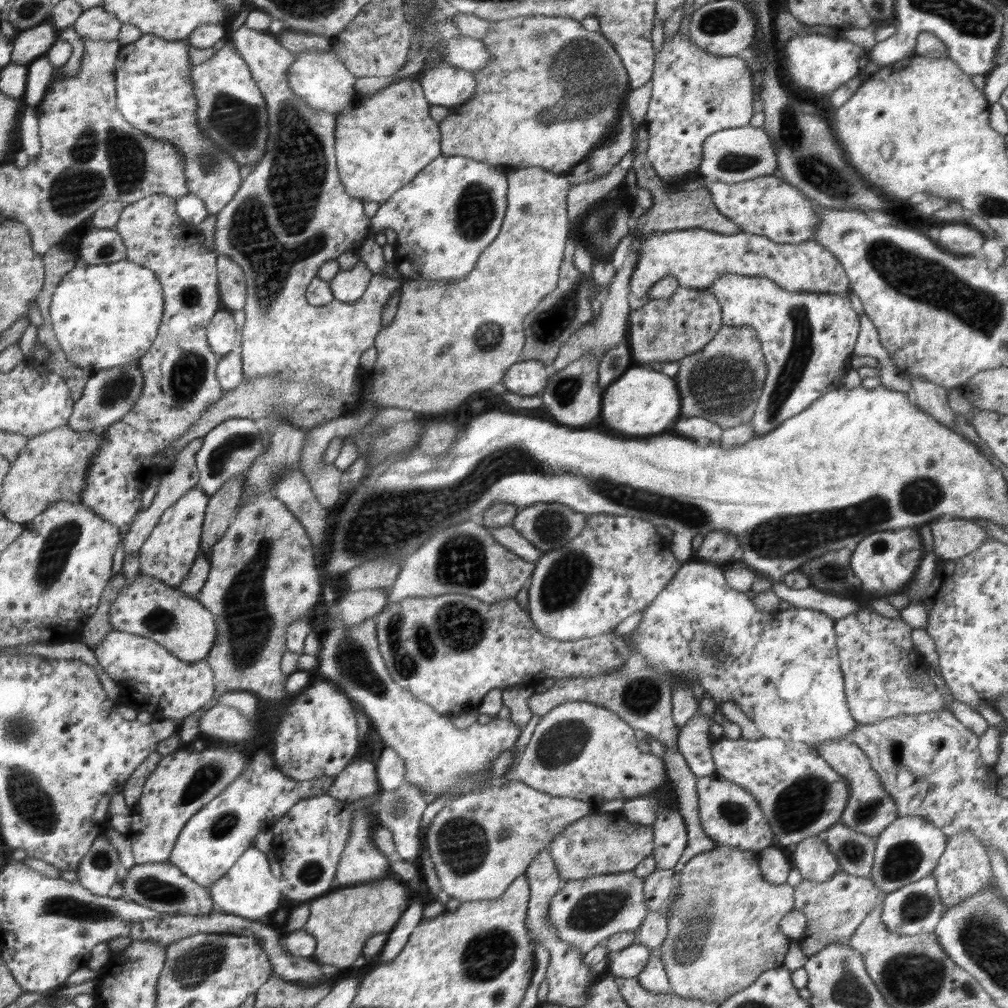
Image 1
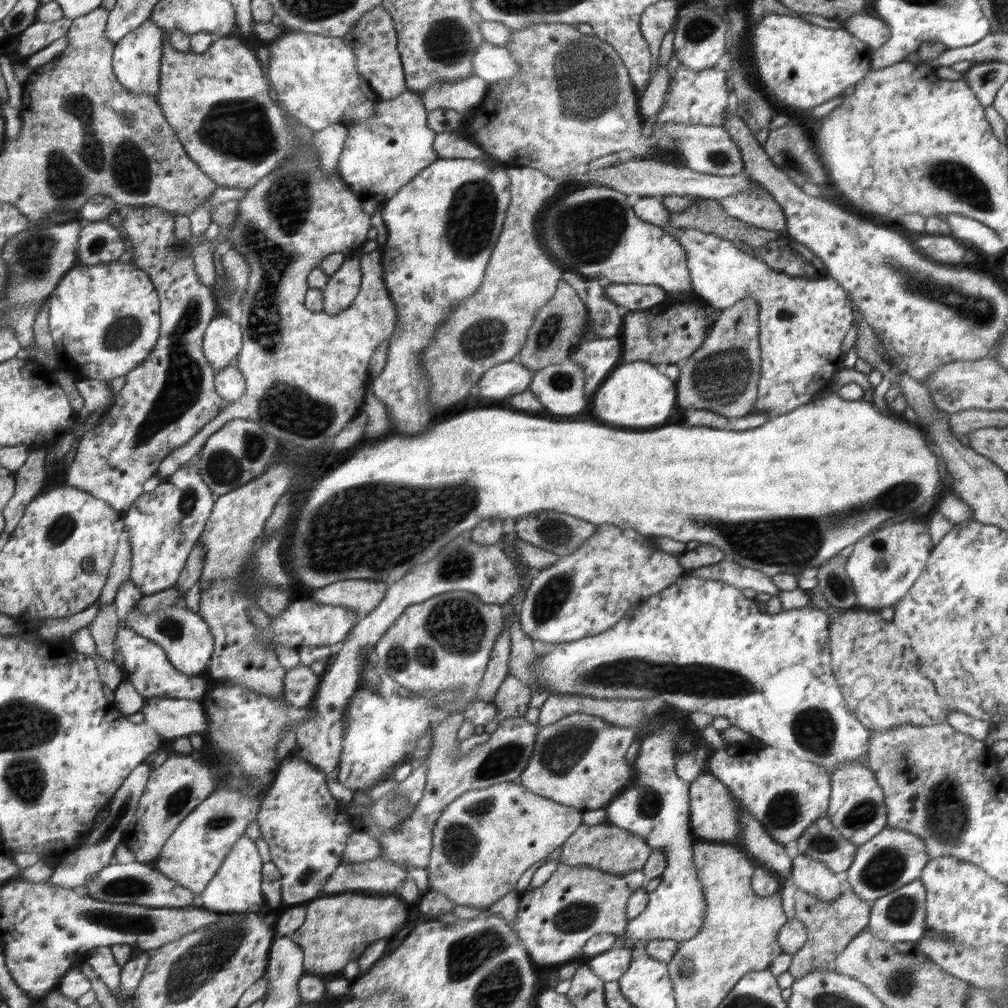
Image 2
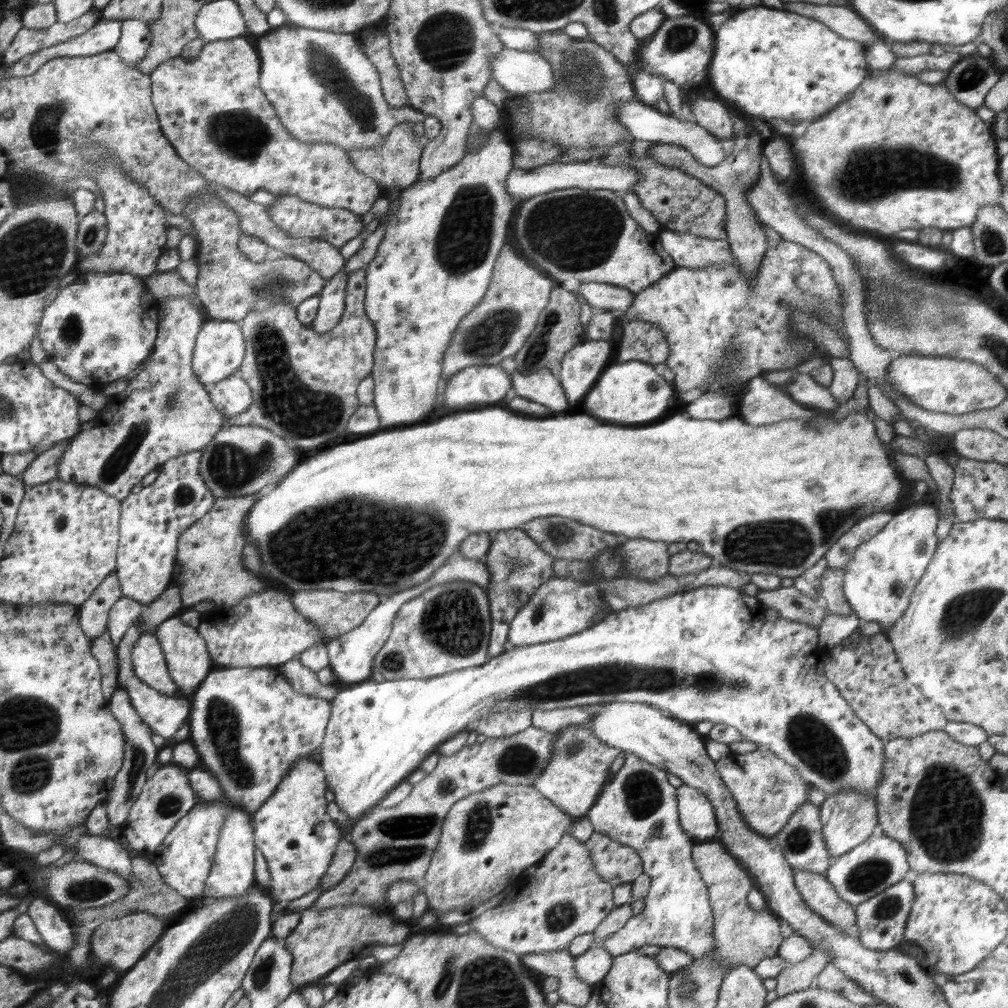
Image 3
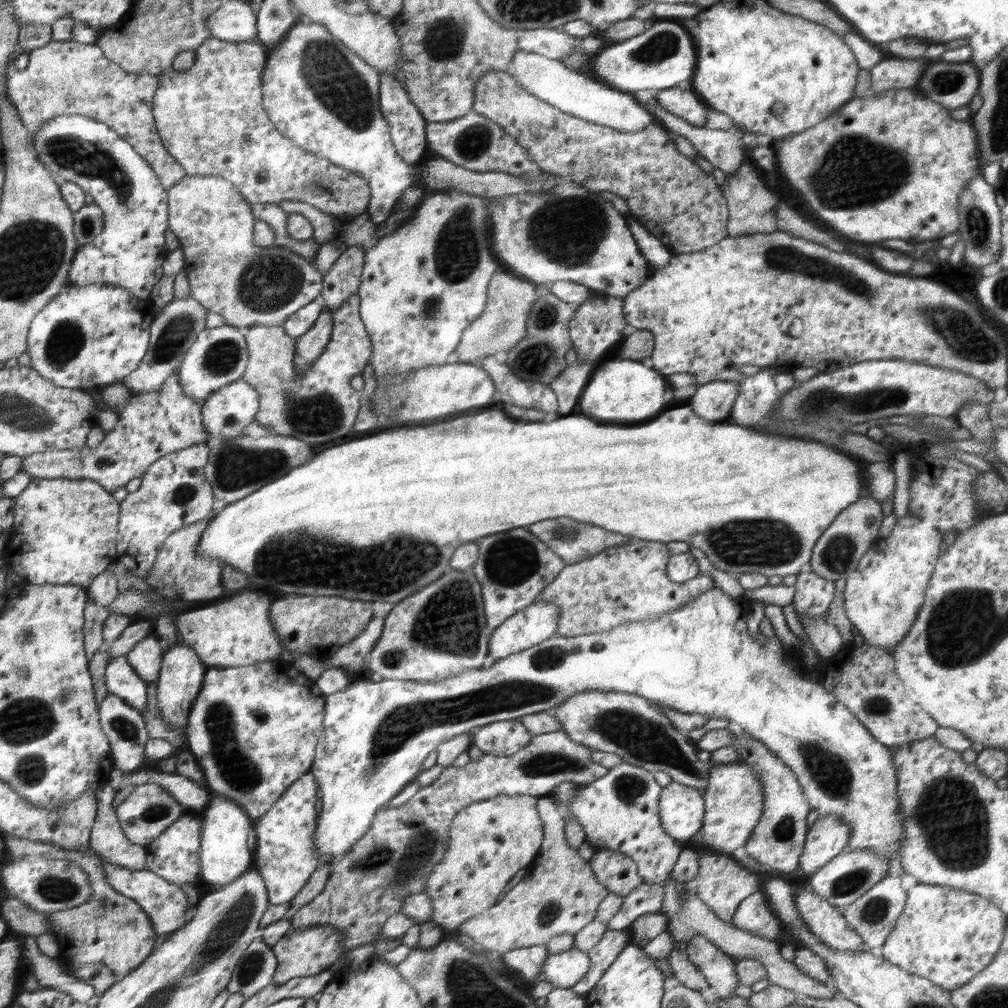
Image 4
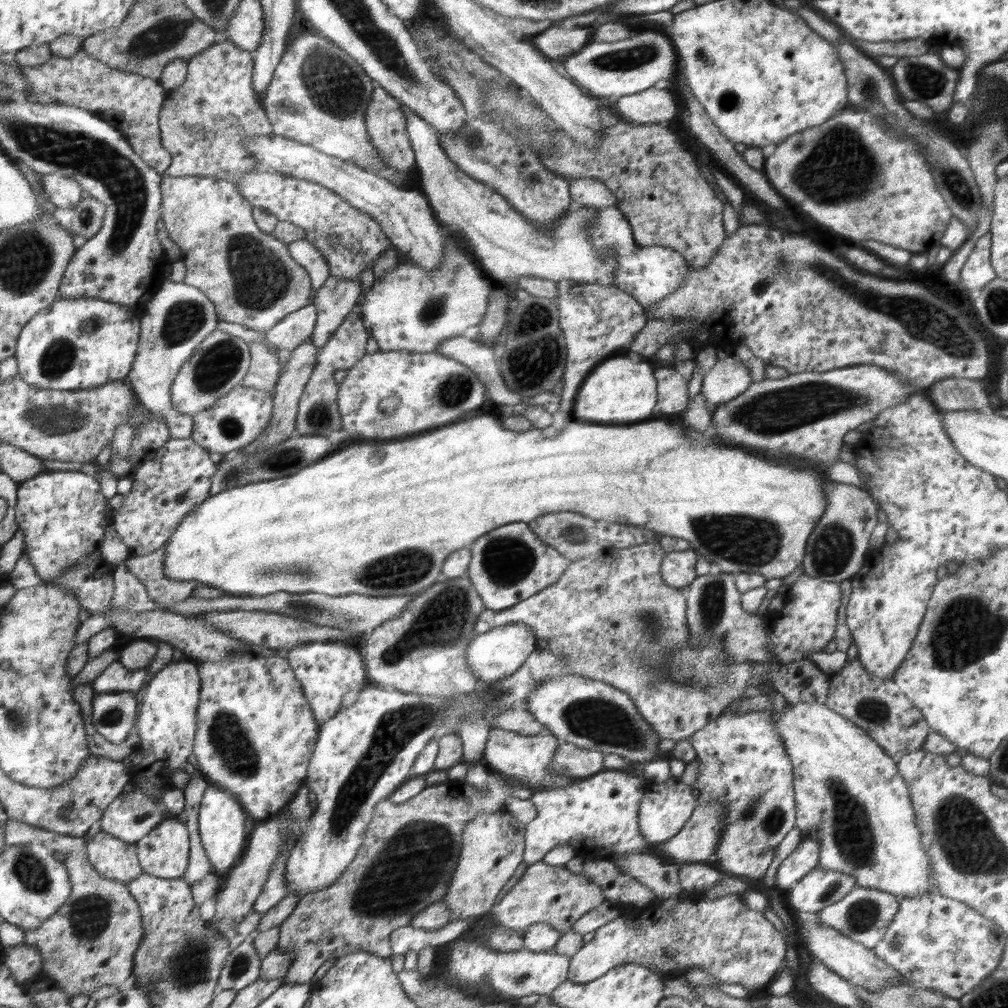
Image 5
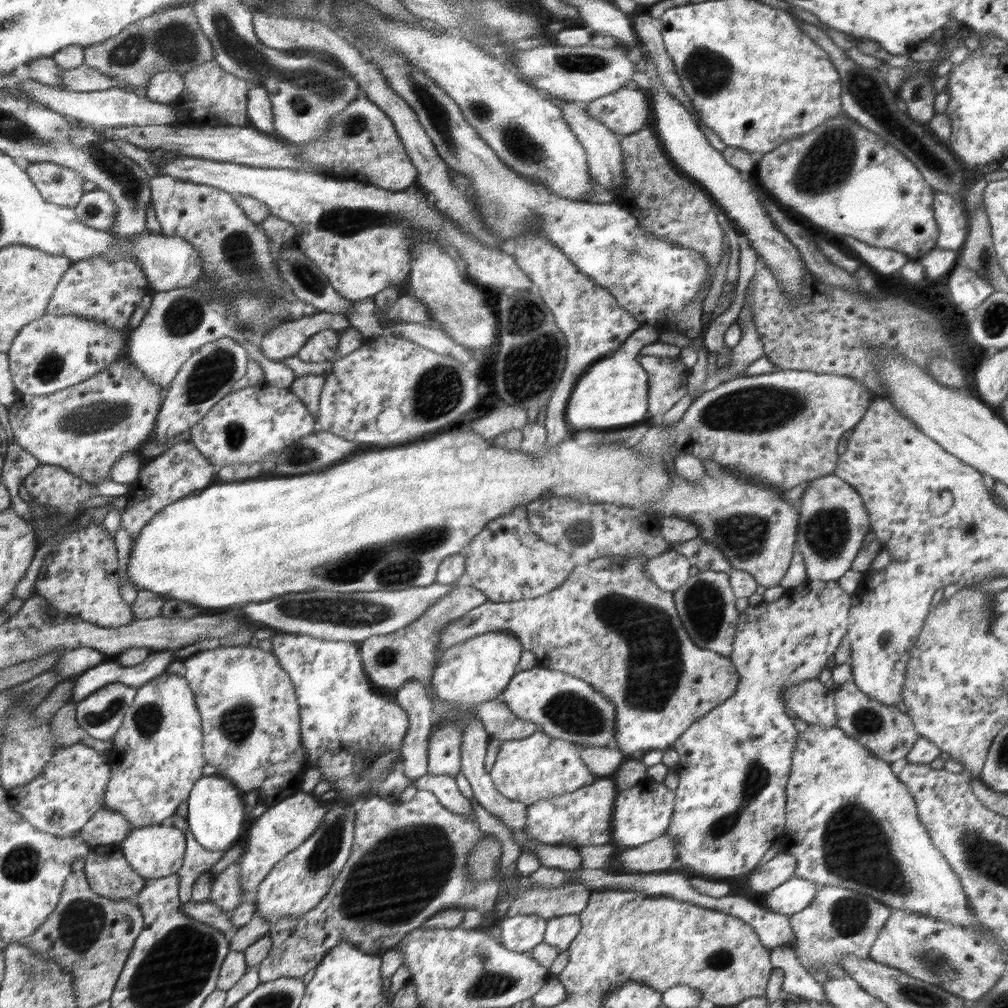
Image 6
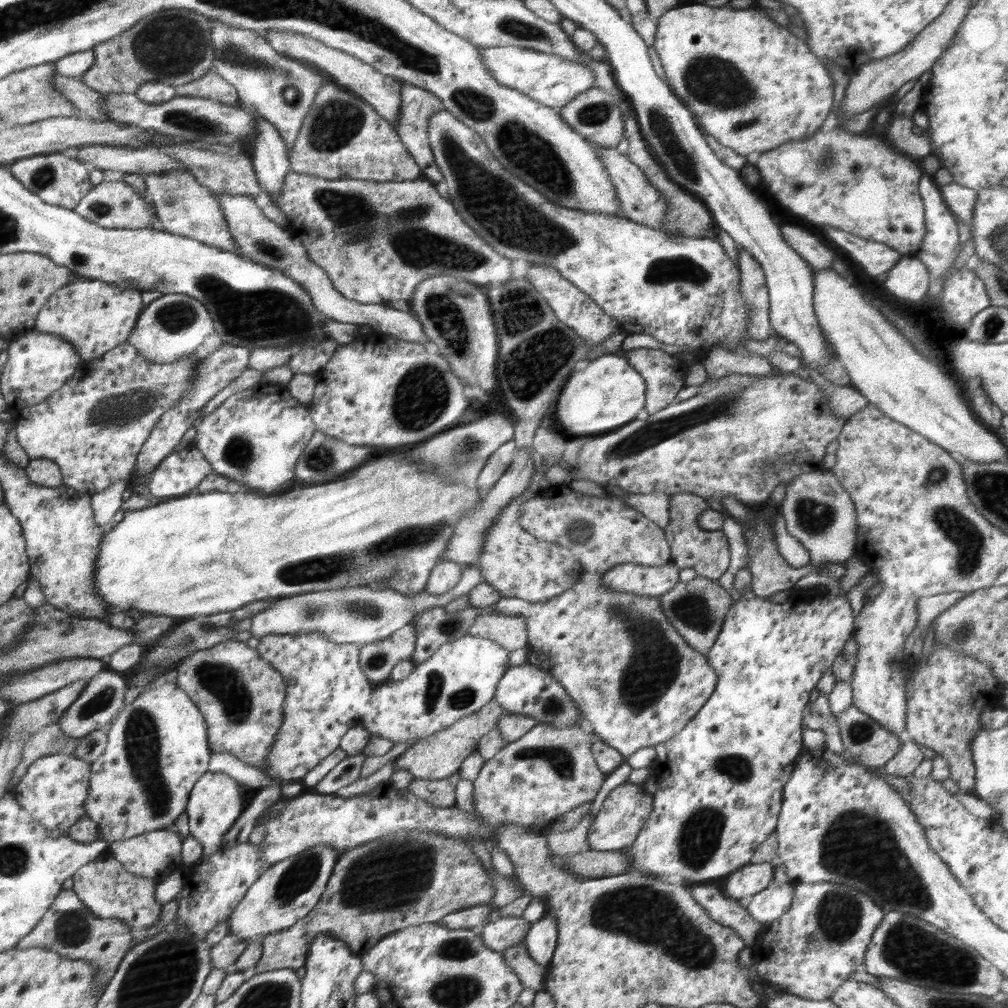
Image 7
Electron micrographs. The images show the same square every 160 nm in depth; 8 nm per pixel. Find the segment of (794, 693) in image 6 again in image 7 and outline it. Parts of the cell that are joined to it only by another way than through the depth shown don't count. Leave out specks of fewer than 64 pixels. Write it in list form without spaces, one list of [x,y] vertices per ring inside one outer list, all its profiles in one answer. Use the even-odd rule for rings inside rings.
[[[828,694],[820,695],[812,704],[803,710],[803,722],[812,730],[822,729],[825,732],[826,749],[838,755],[847,755],[840,739],[837,719],[831,714]]]

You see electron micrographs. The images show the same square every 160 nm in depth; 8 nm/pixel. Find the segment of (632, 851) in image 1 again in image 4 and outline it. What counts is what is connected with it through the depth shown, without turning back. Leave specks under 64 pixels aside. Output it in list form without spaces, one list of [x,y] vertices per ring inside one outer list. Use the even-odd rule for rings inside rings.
[[[605,848],[596,850],[588,861],[598,882],[606,886],[610,893],[625,897],[644,883],[637,861],[625,853]]]

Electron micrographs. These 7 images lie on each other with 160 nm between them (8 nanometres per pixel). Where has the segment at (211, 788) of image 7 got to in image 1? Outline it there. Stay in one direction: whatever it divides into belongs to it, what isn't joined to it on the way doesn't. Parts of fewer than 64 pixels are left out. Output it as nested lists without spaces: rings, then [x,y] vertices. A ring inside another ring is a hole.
[[[250,848],[238,864],[234,863],[234,868],[222,876],[222,880],[212,884],[208,889],[213,897],[213,910],[223,913],[232,913],[252,921],[267,921],[267,918],[279,918],[280,900],[284,896],[284,884],[281,879],[276,879],[272,874],[270,864],[264,856],[264,852]]]

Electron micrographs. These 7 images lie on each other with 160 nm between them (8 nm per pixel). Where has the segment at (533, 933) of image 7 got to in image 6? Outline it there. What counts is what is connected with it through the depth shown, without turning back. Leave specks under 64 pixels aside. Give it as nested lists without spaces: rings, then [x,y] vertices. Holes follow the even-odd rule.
[[[562,915],[547,919],[542,943],[555,946],[561,953],[576,938],[581,931],[581,926],[582,923],[581,920],[578,920],[578,915]]]

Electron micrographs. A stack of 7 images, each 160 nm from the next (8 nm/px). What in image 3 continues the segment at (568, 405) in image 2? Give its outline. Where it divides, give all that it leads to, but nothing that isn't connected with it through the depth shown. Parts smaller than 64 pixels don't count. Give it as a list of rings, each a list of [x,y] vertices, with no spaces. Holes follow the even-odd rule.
[[[547,368],[532,374],[522,374],[516,371],[509,375],[513,377],[513,387],[511,388],[513,396],[528,398],[546,408],[558,410],[558,412],[568,408],[568,401],[566,401],[558,375]]]

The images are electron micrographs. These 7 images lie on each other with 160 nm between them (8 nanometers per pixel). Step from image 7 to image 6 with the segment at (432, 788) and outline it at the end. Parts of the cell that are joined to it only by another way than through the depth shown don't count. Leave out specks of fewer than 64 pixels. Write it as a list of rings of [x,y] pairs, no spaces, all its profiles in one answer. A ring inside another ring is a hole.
[[[417,790],[412,800],[405,803],[392,803],[375,794],[369,796],[361,807],[354,825],[358,828],[358,844],[354,844],[354,856],[349,856],[350,864],[345,864],[346,872],[337,876],[338,884],[333,884],[329,894],[313,910],[300,916],[284,916],[269,930],[272,946],[266,958],[261,960],[257,972],[261,983],[280,977],[302,979],[340,943],[350,943],[362,952],[382,956],[396,947],[405,934],[425,924],[431,916],[450,908],[479,910],[485,918],[478,928],[492,930],[494,938],[498,938],[499,921],[495,916],[489,916],[497,897],[498,884],[493,880],[470,882],[467,867],[467,856],[473,852],[482,835],[475,812],[452,812],[427,790]]]

